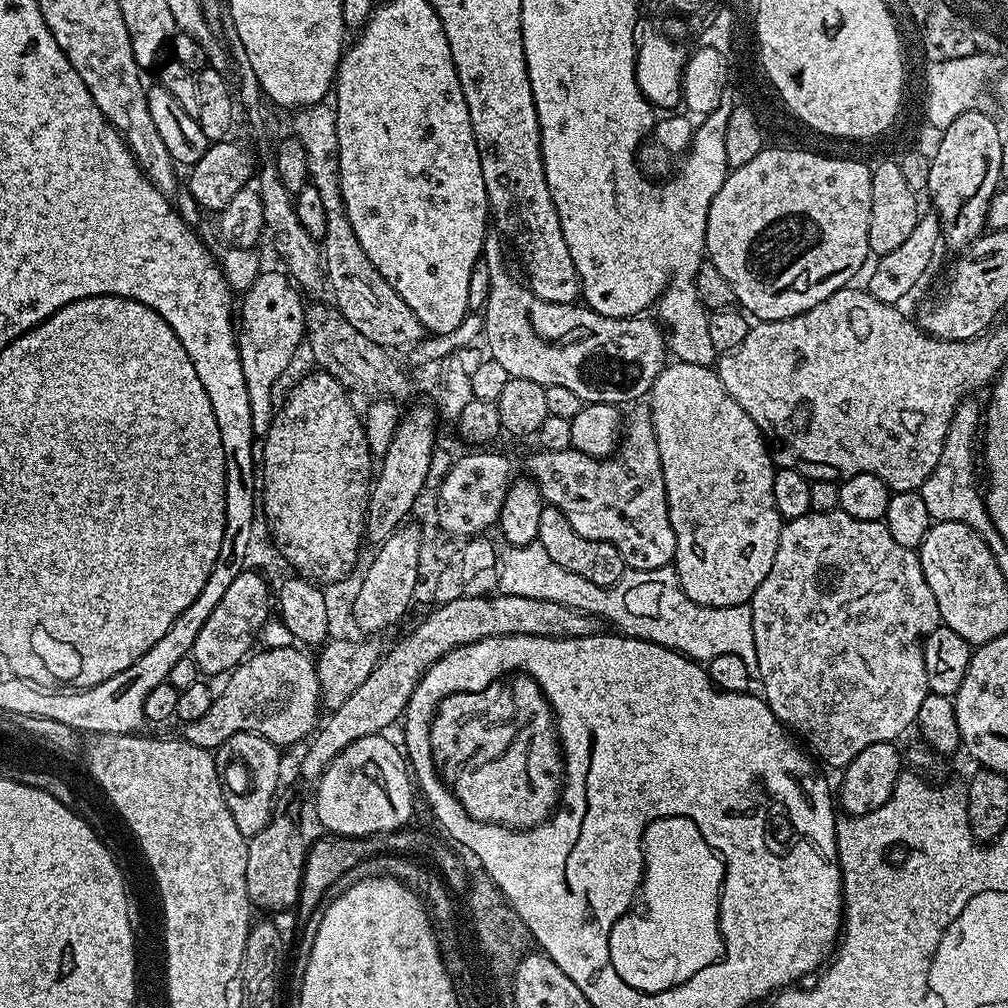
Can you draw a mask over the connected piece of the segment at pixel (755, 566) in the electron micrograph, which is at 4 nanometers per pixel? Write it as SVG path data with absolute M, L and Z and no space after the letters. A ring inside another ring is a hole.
M683 362L675 363L665 363L663 370L658 374L658 378L652 383L650 393L650 401L652 400L650 415L658 442L658 458L662 458L662 478L666 482L666 502L670 510L670 526L674 526L674 538L676 539L674 567L680 579L682 590L694 602L711 608L748 604L758 590L758 586L762 586L762 578L766 578L766 574L770 574L770 566L774 566L774 554L778 550L778 538L782 527L782 517L774 502L776 468L772 454L763 432L750 418L750 414L746 414L746 410L742 410L742 406L738 406L738 402L734 402L734 398L730 398L726 386L722 386L718 374L712 368L694 366Z

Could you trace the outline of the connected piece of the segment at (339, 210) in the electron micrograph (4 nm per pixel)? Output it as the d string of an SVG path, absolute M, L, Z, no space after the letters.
M331 103L313 104L295 113L296 121L290 128L297 142L304 147L308 163L307 179L318 190L326 210L326 234L322 241L322 263L326 275L327 291L332 291L331 303L336 312L343 315L355 330L366 338L387 350L394 348L411 349L425 339L426 333L422 322L402 302L398 290L378 274L374 262L366 258L366 250L358 242L358 234L354 234L354 226L350 226L350 218L346 214L346 206L342 198L340 185L340 159L338 158L338 126L336 110Z

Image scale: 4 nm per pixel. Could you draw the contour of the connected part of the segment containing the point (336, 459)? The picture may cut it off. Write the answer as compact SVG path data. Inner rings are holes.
M313 370L309 376L304 376L292 388L292 393L288 396L288 401L279 405L278 411L272 418L272 425L268 435L263 437L264 444L264 492L262 488L262 515L268 521L271 529L271 540L277 550L285 557L287 563L292 568L296 567L301 577L313 582L325 582L324 580L340 580L344 576L344 571L356 560L356 555L360 552L360 540L365 539L365 516L368 512L369 493L374 483L374 457L364 433L364 422L361 413L356 413L356 408L352 405L353 397L350 392L339 384L328 372Z

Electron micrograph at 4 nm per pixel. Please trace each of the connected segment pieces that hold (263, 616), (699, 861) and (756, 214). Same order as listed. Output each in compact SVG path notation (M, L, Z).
M240 570L233 576L236 577L228 580L222 602L214 606L214 614L206 618L202 630L198 630L198 638L194 638L190 655L205 677L223 677L248 659L256 635L263 630L264 623L268 620L269 581L259 571Z
M667 816L666 818L656 819L654 822L644 828L643 834L643 850L644 850L644 876L641 880L640 899L644 911L641 914L636 914L634 910L624 913L615 926L611 928L608 945L610 946L610 960L614 970L618 976L631 989L636 989L644 993L660 993L662 990L672 989L676 985L681 985L682 982L688 981L699 970L705 969L716 960L723 956L724 941L721 938L720 932L720 900L721 900L721 884L724 881L724 862L719 853L716 853L708 842L702 837L702 832L698 830L697 824L685 816Z
M768 147L761 150L758 158L746 162L746 166L729 171L727 178L724 179L722 190L718 190L718 194L714 194L714 198L710 202L704 247L707 259L712 260L719 273L733 287L736 304L749 317L761 321L785 320L791 316L797 316L814 306L818 306L818 302L830 298L839 288L849 287L855 281L852 279L859 274L864 259L869 259L870 256L867 230L870 228L872 171L873 169L865 162L832 163L832 160L816 159L816 156L800 155L800 152L771 151Z

